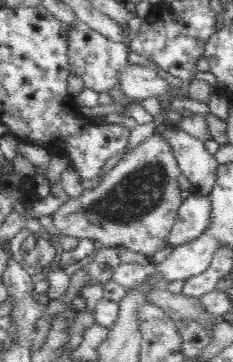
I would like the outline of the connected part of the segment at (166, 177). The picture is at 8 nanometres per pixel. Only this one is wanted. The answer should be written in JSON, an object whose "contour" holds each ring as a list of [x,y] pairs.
{"contour":[[[158,129],[138,147],[128,150],[100,184],[84,189],[80,197],[69,197],[53,213],[52,221],[65,236],[92,239],[106,248],[124,246],[152,259],[156,252],[169,246],[168,237],[179,207],[196,193],[177,163],[172,146]]]}

